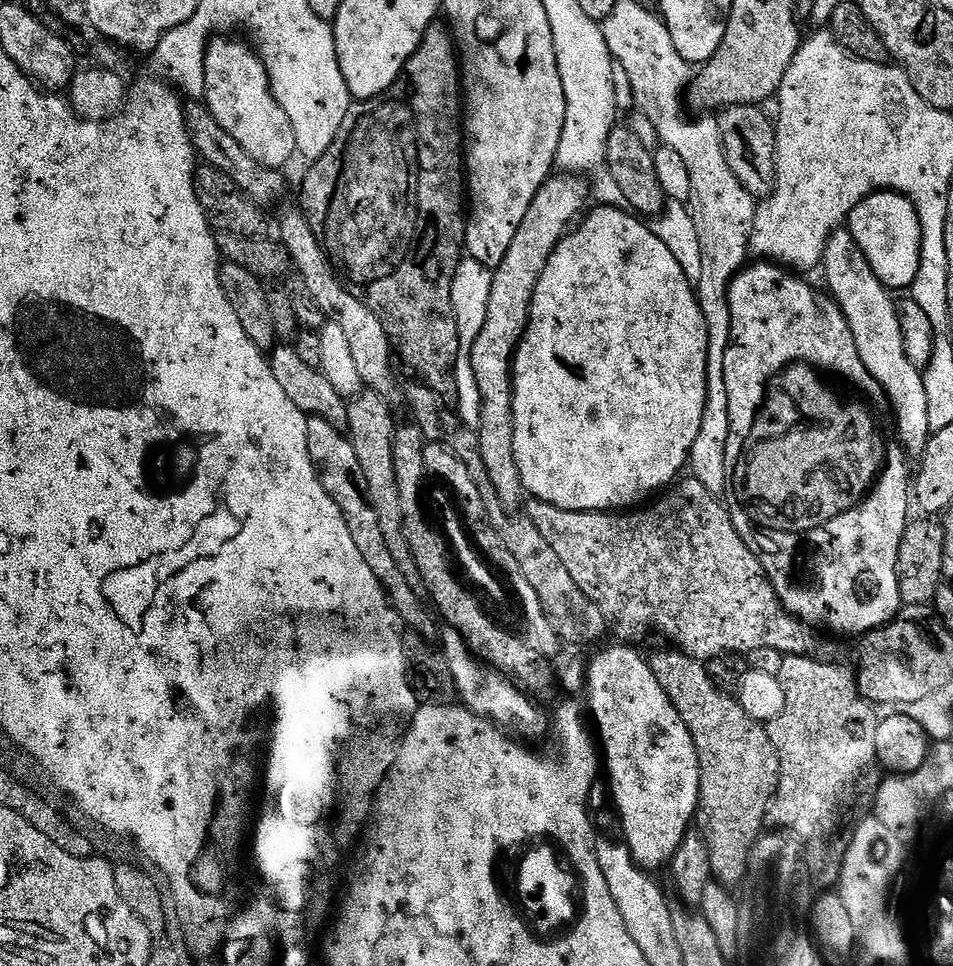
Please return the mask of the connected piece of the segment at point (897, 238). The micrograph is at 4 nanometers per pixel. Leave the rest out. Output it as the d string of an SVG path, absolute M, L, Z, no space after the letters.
M874 191L848 213L846 224L885 288L913 287L920 266L921 234L919 216L907 197L900 192Z

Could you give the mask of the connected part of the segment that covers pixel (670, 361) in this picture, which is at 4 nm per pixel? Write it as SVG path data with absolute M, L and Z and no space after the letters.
M596 206L590 212L579 221L577 232L569 231L556 245L532 293L528 327L518 344L526 354L514 356L514 362L520 366L520 400L512 397L513 454L520 456L519 468L524 468L524 480L528 480L528 487L523 491L529 497L567 512L611 513L631 509L631 504L651 492L659 493L675 481L672 479L679 474L680 467L683 469L689 463L689 452L699 436L708 402L708 333L694 285L651 227L631 211L616 207Z

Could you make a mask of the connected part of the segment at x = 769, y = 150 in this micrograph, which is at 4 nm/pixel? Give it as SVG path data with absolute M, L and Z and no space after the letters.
M729 104L719 113L724 119L721 142L730 170L752 198L767 198L776 189L776 129L764 110L754 104Z

